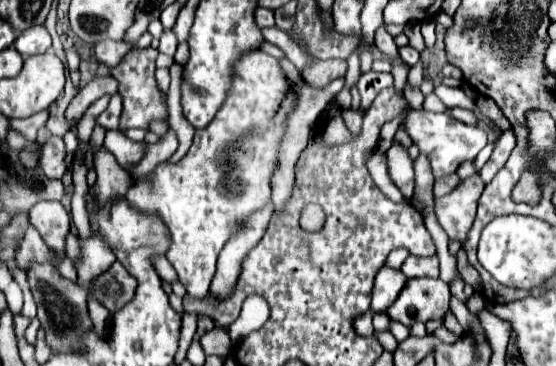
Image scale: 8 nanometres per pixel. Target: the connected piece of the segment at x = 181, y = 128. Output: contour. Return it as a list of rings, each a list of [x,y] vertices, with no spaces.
[[[172,64],[170,66],[170,74],[172,74],[172,84],[168,88],[168,126],[178,134],[178,150],[176,154],[170,158],[170,162],[178,162],[190,148],[192,144],[192,136],[196,132],[196,128],[186,120],[184,112],[182,112],[182,104],[180,104],[180,74],[182,74],[182,66]]]

